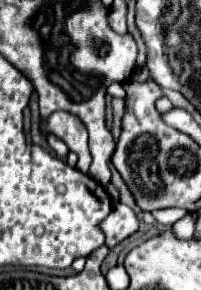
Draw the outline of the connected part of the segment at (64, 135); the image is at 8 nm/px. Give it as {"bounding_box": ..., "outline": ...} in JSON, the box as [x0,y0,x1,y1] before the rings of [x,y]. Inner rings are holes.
{"bounding_box":[41,111,89,173],"outline":[[[57,111],[45,123],[41,123],[41,131],[49,131],[53,135],[59,135],[59,139],[65,141],[69,151],[77,153],[77,157],[79,157],[77,169],[81,173],[87,171],[87,167],[89,167],[87,129],[85,129],[85,125],[81,123],[79,117],[75,117],[71,113],[65,113],[65,111]]]}

